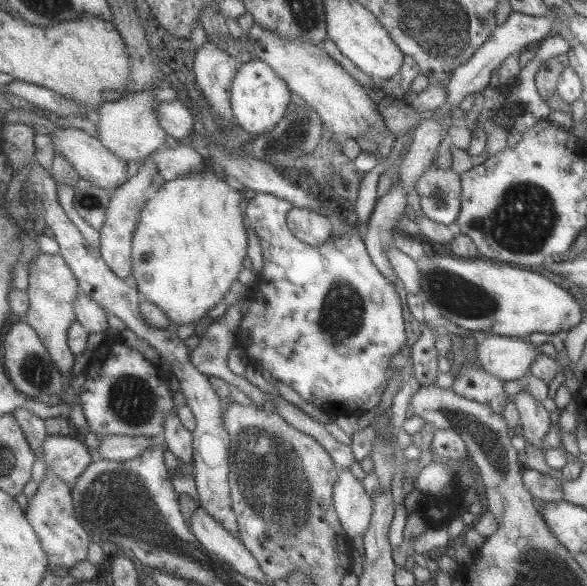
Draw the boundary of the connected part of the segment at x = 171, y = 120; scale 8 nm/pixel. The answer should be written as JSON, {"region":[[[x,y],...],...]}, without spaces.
{"region":[[[178,98],[169,102],[160,101],[159,118],[164,130],[176,140],[192,134],[192,124],[196,122],[190,106]]]}

